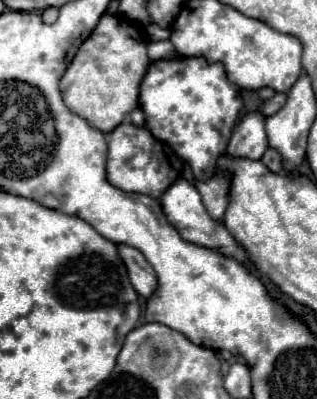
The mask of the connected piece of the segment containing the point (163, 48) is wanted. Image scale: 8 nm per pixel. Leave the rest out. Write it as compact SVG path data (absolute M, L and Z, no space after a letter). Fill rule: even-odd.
M151 41L151 43L147 45L147 51L149 51L149 59L151 59L151 61L175 59L175 57L177 57L177 51L175 51L175 47L171 45L171 41Z

